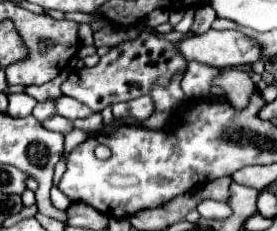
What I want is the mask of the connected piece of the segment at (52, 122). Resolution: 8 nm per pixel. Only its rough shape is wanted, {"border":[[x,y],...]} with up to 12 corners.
{"border":[[59,115],[43,121],[43,127],[59,133],[73,129],[71,121]]}

